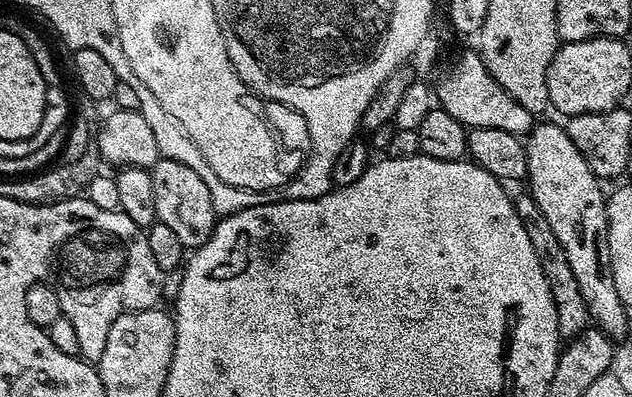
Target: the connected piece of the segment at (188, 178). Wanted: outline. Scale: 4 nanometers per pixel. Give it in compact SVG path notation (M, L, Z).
M165 157L153 164L149 174L151 175L151 183L155 186L157 221L171 227L171 232L179 238L179 243L185 245L186 250L192 251L203 243L207 243L207 239L211 239L213 228L217 226L219 220L215 207L211 203L211 191L207 191L207 183L203 183L203 179L199 179L199 175L195 175L195 171L191 171L191 167L186 167L184 163L175 163L175 159Z

